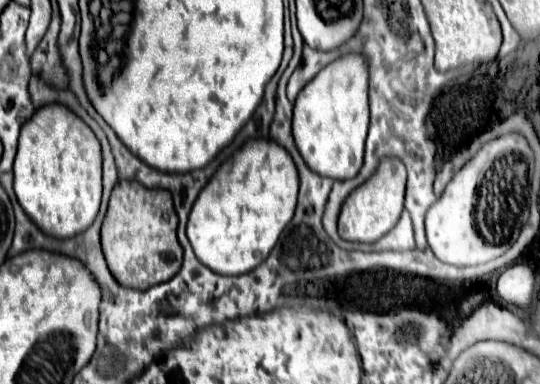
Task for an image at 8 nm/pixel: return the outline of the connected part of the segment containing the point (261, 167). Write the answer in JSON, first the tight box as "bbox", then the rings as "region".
{"bbox":[186,139,298,275],"region":[[[248,139],[218,167],[190,211],[186,233],[196,257],[222,275],[256,269],[294,215],[298,183],[298,171],[288,151],[272,139]]]}

